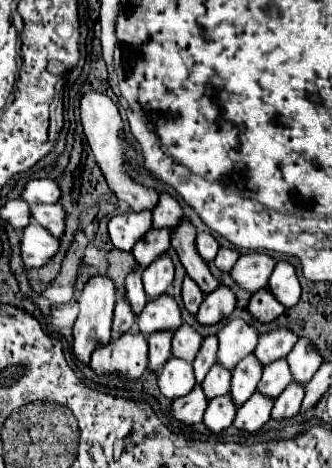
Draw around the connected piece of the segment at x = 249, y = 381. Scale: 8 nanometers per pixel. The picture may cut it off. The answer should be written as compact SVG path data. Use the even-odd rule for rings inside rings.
M251 354L237 364L231 378L231 400L235 408L241 408L253 396L257 382L261 380L261 372L263 372L263 366Z

